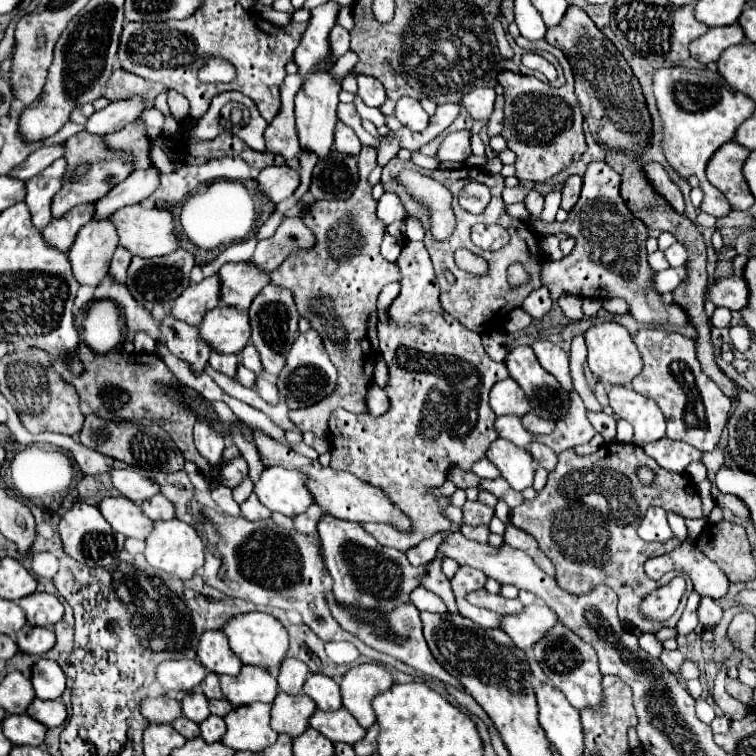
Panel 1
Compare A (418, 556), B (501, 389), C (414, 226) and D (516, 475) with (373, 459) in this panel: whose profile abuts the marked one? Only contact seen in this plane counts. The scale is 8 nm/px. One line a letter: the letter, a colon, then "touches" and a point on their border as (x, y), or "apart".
A: touches (425, 538)
B: touches (489, 392)
C: touches (414, 240)
D: touches (489, 445)

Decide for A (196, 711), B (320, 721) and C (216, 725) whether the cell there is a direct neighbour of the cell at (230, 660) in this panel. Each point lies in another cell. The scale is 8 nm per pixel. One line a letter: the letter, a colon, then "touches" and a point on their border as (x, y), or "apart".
A: apart
B: apart
C: apart

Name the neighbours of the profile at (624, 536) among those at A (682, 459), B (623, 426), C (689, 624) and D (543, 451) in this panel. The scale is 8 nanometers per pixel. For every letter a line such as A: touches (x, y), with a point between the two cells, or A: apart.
A: touches (659, 464)
B: touches (624, 443)
C: touches (683, 608)
D: touches (556, 465)

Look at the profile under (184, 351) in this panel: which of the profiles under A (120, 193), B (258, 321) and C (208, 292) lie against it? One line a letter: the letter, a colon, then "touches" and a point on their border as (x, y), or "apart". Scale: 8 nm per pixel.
A: apart
B: apart
C: touches (182, 320)

